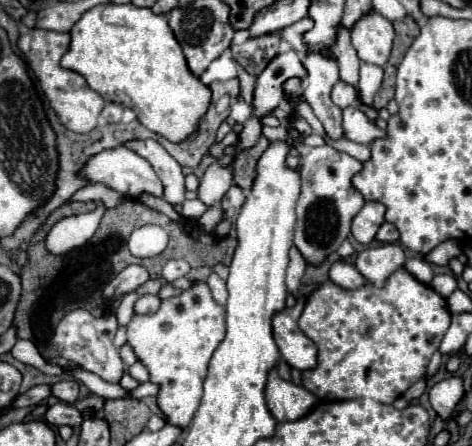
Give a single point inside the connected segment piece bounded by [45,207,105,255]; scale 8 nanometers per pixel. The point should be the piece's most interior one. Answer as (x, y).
(71, 232)

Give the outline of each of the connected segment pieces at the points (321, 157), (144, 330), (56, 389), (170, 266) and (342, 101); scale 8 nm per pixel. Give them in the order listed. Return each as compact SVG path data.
M329 145L311 147L301 159L301 195L297 201L295 247L309 263L321 263L329 253L347 239L351 221L365 205L363 195L353 187L351 179L361 173L363 163Z
M197 281L197 285L177 297L165 299L153 315L133 315L127 325L127 343L149 369L151 381L161 385L157 399L169 423L181 429L189 427L203 397L203 381L207 377L209 361L223 337L225 309L211 297L211 291L203 281Z
M61 379L51 385L51 395L65 403L75 403L79 397L79 383L73 379Z
M170 259L165 263L162 269L162 277L165 277L167 283L173 283L175 279L183 277L189 273L189 263L183 261L183 259Z
M337 81L333 91L331 91L331 99L337 107L349 107L349 105L355 105L355 89L351 89L351 85L343 83L343 81Z

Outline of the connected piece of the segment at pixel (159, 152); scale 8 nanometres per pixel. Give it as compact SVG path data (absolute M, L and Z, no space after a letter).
M131 139L125 143L127 149L135 151L137 155L141 155L143 159L147 159L151 163L151 167L155 169L157 177L163 181L165 185L165 193L163 199L171 205L179 205L185 201L185 187L183 187L183 171L181 165L165 151L165 147L161 147L155 139Z

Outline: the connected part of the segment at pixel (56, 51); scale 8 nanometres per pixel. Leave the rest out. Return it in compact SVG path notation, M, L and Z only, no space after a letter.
M29 29L27 33L23 33L17 41L19 51L23 53L27 65L31 67L31 71L35 73L35 77L39 79L39 85L43 89L43 93L49 99L51 109L57 113L59 121L75 133L89 133L95 125L97 125L97 117L105 105L103 97L93 91L85 77L79 75L77 71L71 69L63 69L59 65L61 57L69 51L69 43L71 43L71 35L65 31L45 31L45 29Z

